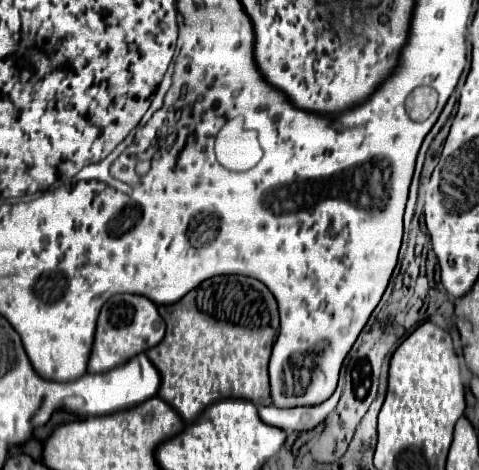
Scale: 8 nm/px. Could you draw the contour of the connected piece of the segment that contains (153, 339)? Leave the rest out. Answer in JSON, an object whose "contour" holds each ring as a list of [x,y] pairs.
{"contour":[[[116,294],[112,296],[100,312],[98,318],[98,328],[96,328],[96,338],[94,338],[94,348],[90,354],[88,362],[88,372],[108,372],[114,366],[124,364],[132,356],[146,352],[154,344],[158,344],[164,336],[166,324],[158,314],[158,308],[152,300],[146,296],[136,296],[136,294]]]}

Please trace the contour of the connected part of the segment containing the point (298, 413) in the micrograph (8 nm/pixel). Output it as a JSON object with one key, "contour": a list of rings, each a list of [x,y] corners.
{"contour":[[[336,390],[326,402],[318,404],[318,406],[306,406],[306,408],[276,408],[276,406],[264,406],[260,408],[260,418],[276,428],[282,428],[286,432],[304,432],[304,430],[312,430],[316,428],[320,422],[326,420],[326,416],[336,408],[340,400],[340,390]]]}

